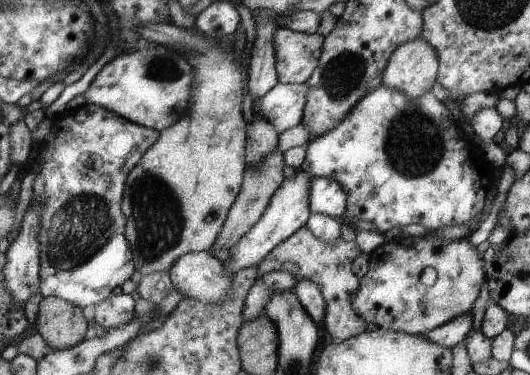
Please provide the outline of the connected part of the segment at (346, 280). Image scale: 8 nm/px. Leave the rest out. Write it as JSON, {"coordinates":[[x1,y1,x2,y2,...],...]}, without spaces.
{"coordinates":[[302,225,290,237,279,242,263,260,258,262,256,270,258,274,264,274,270,271,289,272,298,281,310,280,319,288,322,298,325,302,324,330,328,336,336,343,344,339,356,336,366,328,366,322,361,319,351,306,351,298,355,296,358,286,358,278,350,270,352,258,356,258,362,253,354,241,336,239,333,243,326,244,315,235,311,230]]}

